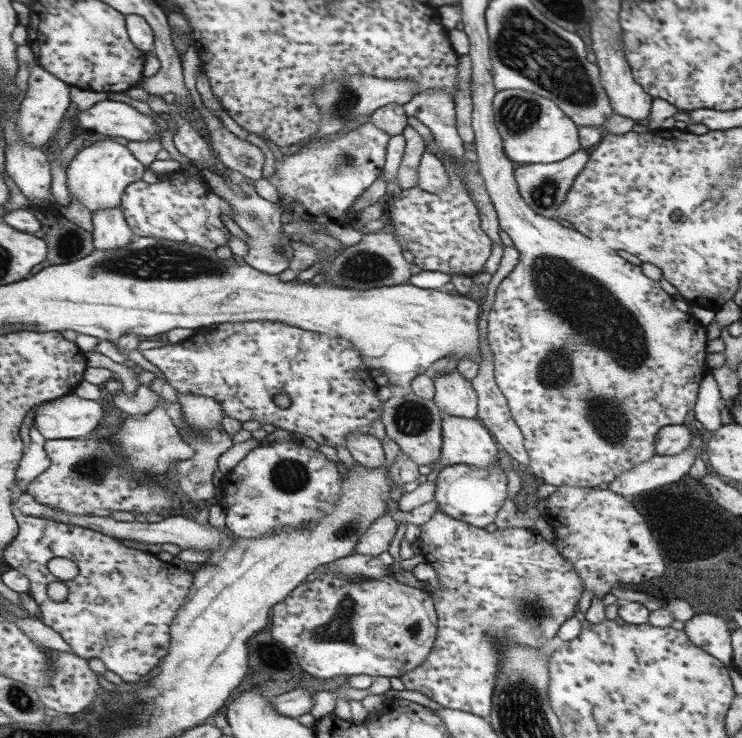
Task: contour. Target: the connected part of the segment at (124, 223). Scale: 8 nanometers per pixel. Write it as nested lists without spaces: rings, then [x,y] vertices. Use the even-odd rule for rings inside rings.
[[[99,210],[93,213],[95,220],[94,245],[98,250],[116,250],[128,246],[135,238],[125,210]]]

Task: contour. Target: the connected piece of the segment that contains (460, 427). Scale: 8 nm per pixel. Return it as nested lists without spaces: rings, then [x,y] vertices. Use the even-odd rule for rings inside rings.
[[[443,415],[441,427],[441,455],[432,467],[467,464],[486,468],[498,464],[496,440],[479,419]]]

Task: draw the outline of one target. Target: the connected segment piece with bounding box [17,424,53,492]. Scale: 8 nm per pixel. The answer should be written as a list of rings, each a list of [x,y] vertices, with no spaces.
[[[36,424],[31,428],[30,436],[31,445],[25,451],[25,457],[17,474],[20,480],[17,490],[27,492],[29,486],[53,465],[53,458],[50,458],[47,450],[47,438]]]

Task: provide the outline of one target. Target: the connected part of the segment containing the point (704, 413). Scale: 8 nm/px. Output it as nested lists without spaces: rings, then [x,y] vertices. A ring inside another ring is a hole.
[[[709,373],[700,383],[698,402],[694,406],[694,418],[703,424],[706,435],[716,432],[723,425],[721,412],[726,404],[718,383]]]

